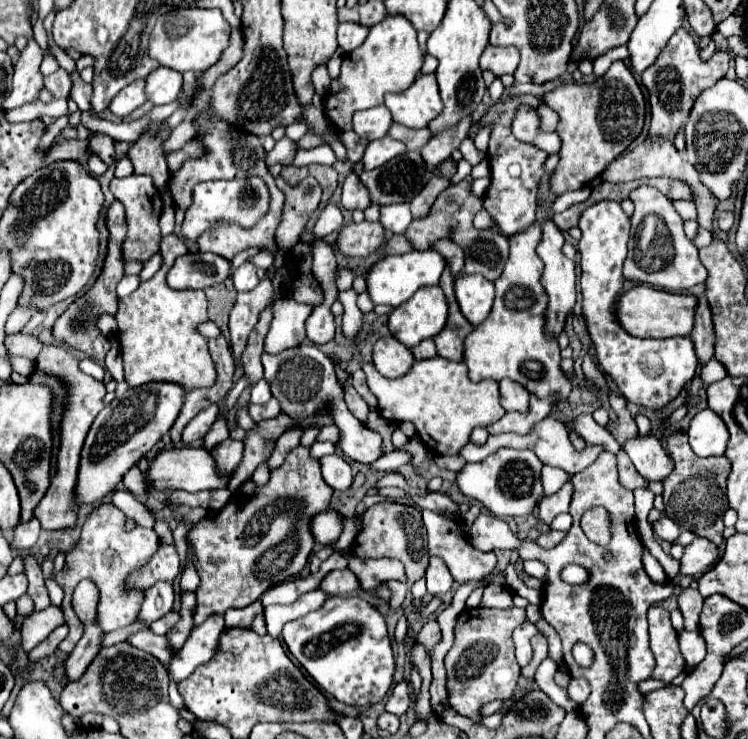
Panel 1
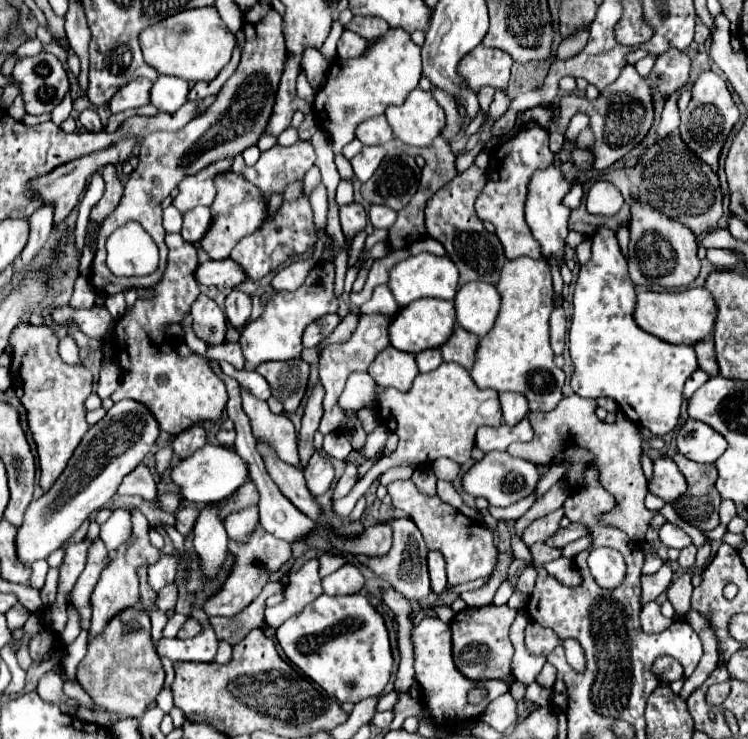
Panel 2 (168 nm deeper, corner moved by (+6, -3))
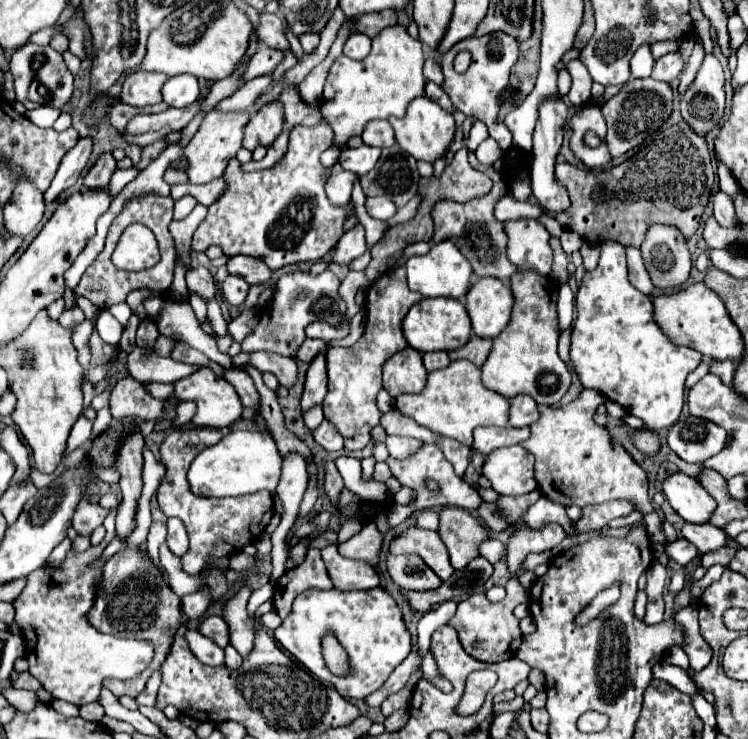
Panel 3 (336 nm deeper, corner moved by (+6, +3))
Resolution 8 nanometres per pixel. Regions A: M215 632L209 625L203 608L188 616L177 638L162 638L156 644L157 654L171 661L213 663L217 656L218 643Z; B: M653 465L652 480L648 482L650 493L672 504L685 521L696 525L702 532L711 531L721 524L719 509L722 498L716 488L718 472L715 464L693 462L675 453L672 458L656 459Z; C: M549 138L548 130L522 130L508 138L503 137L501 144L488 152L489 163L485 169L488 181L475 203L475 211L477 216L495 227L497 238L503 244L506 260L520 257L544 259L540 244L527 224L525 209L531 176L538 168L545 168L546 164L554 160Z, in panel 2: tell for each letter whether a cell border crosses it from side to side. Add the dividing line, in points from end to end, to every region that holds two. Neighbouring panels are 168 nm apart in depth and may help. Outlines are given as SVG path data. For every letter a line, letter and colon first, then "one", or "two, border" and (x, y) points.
A: two, border (191, 615), (200, 624), (202, 631), (189, 638), (177, 638)
B: two, border (672, 457), (672, 461), (687, 483), (687, 489), (672, 504)
C: one

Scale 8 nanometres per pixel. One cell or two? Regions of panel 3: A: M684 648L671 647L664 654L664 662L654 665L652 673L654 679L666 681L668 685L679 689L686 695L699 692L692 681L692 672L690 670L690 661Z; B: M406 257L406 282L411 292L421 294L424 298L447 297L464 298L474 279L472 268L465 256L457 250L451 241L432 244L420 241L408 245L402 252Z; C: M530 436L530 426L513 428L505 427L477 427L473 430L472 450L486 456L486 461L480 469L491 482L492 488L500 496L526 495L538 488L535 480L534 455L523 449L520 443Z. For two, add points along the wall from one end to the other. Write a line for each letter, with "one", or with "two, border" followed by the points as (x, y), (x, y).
A: two, border (664, 661), (679, 666), (690, 679)
B: two, border (432, 244), (426, 252), (412, 254), (406, 258)
C: two, border (519, 444), (494, 448), (486, 456)

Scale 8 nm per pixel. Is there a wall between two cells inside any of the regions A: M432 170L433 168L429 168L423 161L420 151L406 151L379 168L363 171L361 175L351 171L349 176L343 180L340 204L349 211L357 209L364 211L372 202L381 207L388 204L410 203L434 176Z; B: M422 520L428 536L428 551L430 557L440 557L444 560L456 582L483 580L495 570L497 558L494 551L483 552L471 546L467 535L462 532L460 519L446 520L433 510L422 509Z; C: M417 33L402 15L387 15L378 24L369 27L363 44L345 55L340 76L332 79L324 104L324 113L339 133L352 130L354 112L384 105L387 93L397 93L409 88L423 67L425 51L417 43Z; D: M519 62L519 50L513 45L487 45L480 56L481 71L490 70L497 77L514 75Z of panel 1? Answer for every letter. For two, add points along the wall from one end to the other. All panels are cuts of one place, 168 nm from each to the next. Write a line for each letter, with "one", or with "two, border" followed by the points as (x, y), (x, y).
A: two, border (359, 175), (358, 177), (366, 188), (371, 202)
B: one
C: one
D: one

